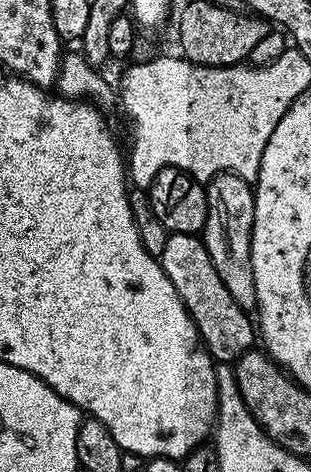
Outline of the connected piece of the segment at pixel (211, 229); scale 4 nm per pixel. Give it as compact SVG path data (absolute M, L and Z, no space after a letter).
M211 190L207 207L205 224L201 237L209 252L209 260L213 260L213 268L217 268L217 276L221 276L221 284L229 288L229 296L237 300L241 309L248 312L255 310L255 285L253 284L253 260L251 259L251 229L253 228L254 205L223 206L227 194L223 190Z

